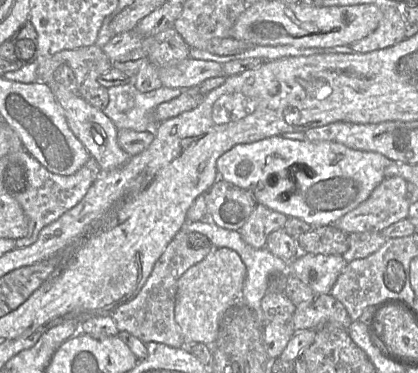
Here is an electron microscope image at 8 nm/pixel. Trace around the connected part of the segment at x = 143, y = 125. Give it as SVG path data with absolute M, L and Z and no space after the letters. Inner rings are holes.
M133 82L114 86L108 89L109 103L103 112L109 117L116 128L128 129L136 132L154 131L158 125L155 123L154 111L162 103L178 97L184 90L161 86L151 92L138 91ZM124 93L131 94L135 99L134 107L122 112L117 107L117 98Z

